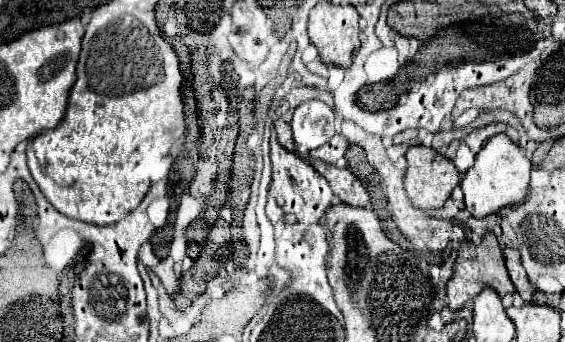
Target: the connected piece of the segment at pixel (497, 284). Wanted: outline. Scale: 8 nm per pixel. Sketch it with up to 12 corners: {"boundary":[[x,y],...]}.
{"boundary":[[494,234],[462,240],[448,306],[462,308],[490,286],[514,292]]}

